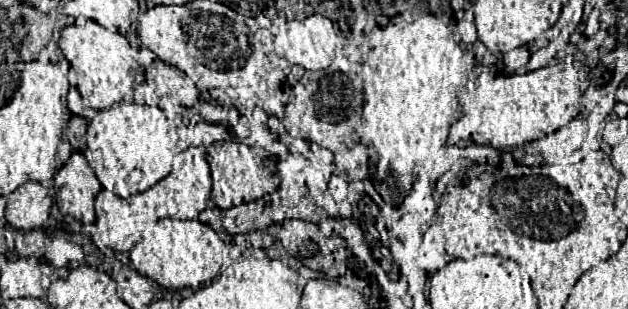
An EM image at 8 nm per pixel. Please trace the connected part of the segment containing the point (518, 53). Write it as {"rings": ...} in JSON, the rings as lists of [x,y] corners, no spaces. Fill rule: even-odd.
{"rings":[[[517,48],[517,50],[507,52],[507,54],[503,56],[503,62],[505,62],[505,66],[509,68],[509,72],[517,72],[517,70],[521,70],[521,68],[527,66],[529,56],[531,56],[531,52],[529,52],[527,48]]]}

